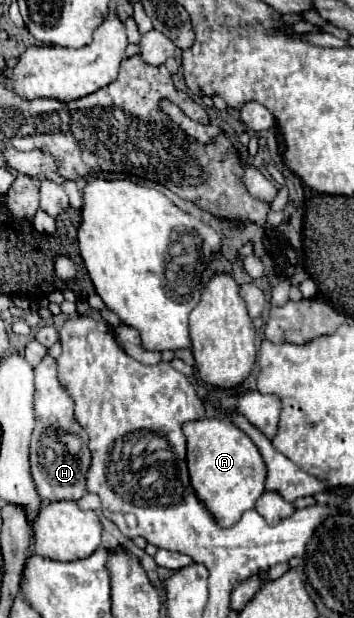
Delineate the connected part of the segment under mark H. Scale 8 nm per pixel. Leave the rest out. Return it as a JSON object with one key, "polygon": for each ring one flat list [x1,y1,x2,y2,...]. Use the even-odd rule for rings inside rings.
{"polygon":[[46,355,34,369,36,393,34,411,36,427,30,445,30,467,42,501,78,501,86,493,86,471,90,467,90,451,86,447,86,433,74,421,74,403,58,383,56,361]]}

